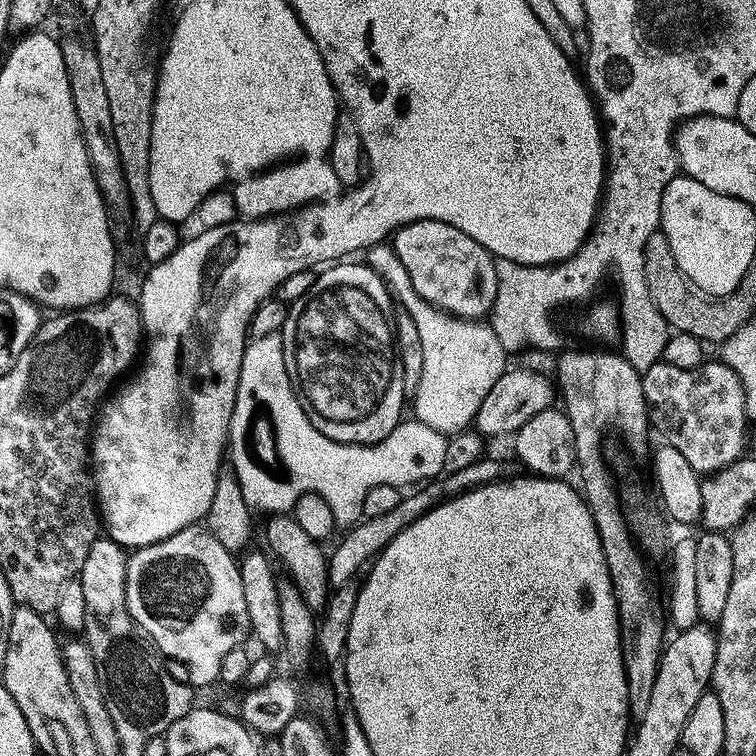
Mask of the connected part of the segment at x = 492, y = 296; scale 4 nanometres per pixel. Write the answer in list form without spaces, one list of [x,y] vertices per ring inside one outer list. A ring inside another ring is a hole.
[[[437,220],[407,224],[395,233],[394,251],[412,283],[412,289],[427,303],[460,320],[483,321],[491,317],[498,298],[498,276],[492,253],[462,230]]]

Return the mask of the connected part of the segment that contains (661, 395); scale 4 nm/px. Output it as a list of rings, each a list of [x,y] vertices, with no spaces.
[[[665,362],[643,373],[645,404],[651,427],[664,435],[663,443],[678,450],[701,477],[717,472],[745,459],[748,448],[748,407],[742,378],[723,362],[705,362],[696,369],[683,369]]]

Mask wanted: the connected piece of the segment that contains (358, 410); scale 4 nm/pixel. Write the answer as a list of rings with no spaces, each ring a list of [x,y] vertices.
[[[356,262],[337,263],[335,266],[329,267],[317,275],[314,286],[311,286],[309,292],[300,301],[294,301],[290,304],[288,321],[282,335],[284,337],[284,353],[286,354],[286,370],[290,374],[292,389],[302,406],[302,410],[306,414],[306,418],[310,418],[312,425],[322,434],[326,434],[326,438],[330,438],[334,442],[371,446],[373,444],[380,444],[386,438],[390,438],[392,431],[405,419],[404,367],[401,366],[398,359],[398,349],[396,346],[394,311],[392,312],[392,304],[394,305],[393,293],[389,289],[385,277],[375,267],[372,269],[367,268],[364,264],[352,263]]]

